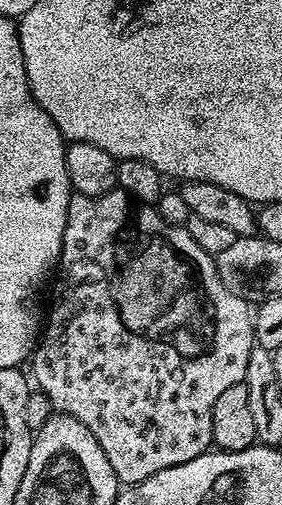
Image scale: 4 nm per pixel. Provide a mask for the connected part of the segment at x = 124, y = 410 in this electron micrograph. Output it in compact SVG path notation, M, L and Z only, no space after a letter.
M115 189L93 197L71 194L62 238L61 271L62 276L54 287L54 304L51 307L49 304L48 318L32 356L33 382L37 390L43 391L48 397L55 412L76 417L76 421L80 421L90 430L92 437L100 441L100 449L104 449L104 457L108 457L108 465L112 465L118 482L122 485L142 483L164 469L175 467L184 461L192 461L192 457L200 457L211 450L214 442L212 409L216 405L216 397L220 397L224 389L232 389L232 385L245 380L248 357L256 346L251 304L236 297L226 288L224 281L220 281L215 256L205 252L192 239L185 226L164 221L157 206L140 203L137 199L131 199L125 191Z

